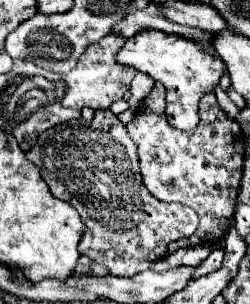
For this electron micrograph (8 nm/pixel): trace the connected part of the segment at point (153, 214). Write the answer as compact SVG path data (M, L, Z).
M96 110L92 122L78 118L42 132L26 156L40 168L52 196L72 204L86 224L86 234L78 246L80 254L88 256L92 262L106 264L114 276L134 276L152 268L156 260L166 256L170 242L190 238L198 228L198 218L192 208L184 204L160 202L146 190L140 176L136 144L128 136L126 126L110 110Z

